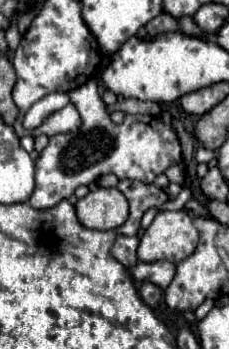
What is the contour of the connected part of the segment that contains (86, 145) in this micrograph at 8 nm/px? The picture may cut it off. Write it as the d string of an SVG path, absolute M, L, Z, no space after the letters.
M87 82L75 94L49 94L39 104L69 104L75 102L81 114L81 128L75 134L55 134L35 162L35 192L29 204L35 208L51 208L55 202L69 198L77 186L95 182L103 174L115 174L119 180L131 178L151 184L169 166L181 162L181 144L173 128L151 114L125 114L121 124L109 118L107 106L101 98L99 84Z

